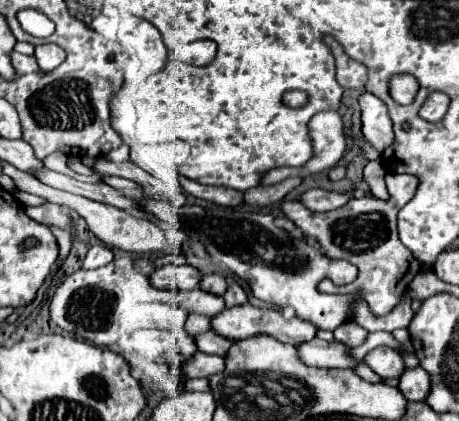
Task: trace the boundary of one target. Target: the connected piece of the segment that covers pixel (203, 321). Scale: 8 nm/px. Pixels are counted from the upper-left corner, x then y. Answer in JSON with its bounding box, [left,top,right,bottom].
[184,313,210,335]

